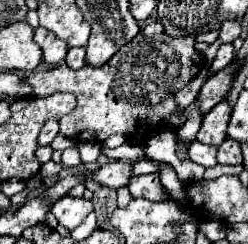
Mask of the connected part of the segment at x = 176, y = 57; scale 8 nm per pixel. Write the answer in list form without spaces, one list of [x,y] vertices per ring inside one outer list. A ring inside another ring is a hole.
[[[138,33],[102,67],[84,65],[74,71],[68,65],[60,65],[44,73],[32,73],[26,81],[32,85],[36,97],[48,97],[54,91],[70,91],[76,95],[78,103],[74,111],[60,117],[60,133],[66,137],[78,143],[104,143],[110,135],[124,133],[128,139],[144,143],[160,129],[164,117],[176,111],[174,93],[204,69],[204,55],[194,49],[194,43],[196,37],[172,39],[166,33],[150,37]],[[146,109],[154,109],[154,117]]]

